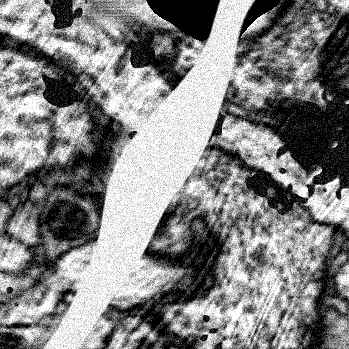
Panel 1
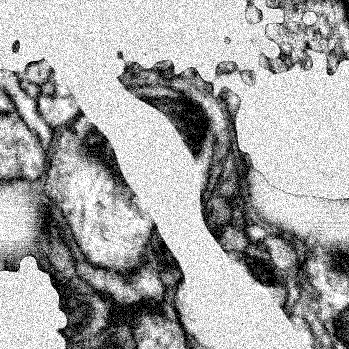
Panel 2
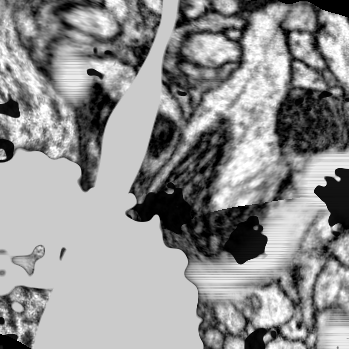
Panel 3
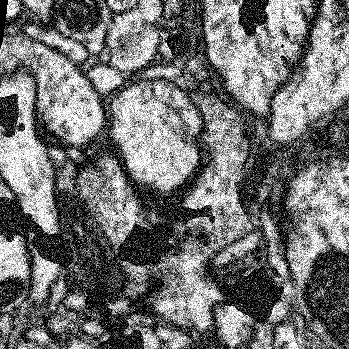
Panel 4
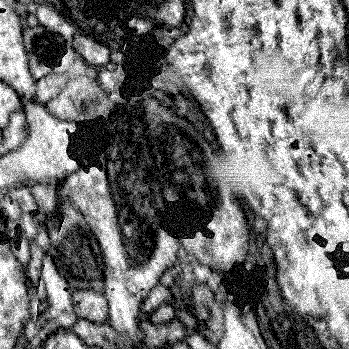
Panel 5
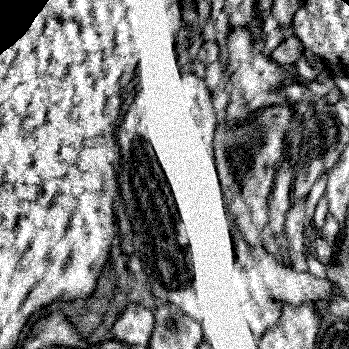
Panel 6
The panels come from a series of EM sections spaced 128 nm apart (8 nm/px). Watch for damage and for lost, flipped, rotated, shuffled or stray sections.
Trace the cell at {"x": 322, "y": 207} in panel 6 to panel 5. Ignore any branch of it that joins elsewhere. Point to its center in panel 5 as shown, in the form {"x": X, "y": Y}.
{"x": 28, "y": 224}

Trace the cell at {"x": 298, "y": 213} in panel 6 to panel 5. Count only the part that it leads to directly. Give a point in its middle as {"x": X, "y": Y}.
{"x": 46, "y": 198}

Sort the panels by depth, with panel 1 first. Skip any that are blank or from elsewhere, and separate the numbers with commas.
1, 4, 2, 3, 5, 6

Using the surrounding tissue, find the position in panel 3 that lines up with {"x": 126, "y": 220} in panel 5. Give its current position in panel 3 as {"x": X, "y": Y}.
{"x": 231, "y": 142}

